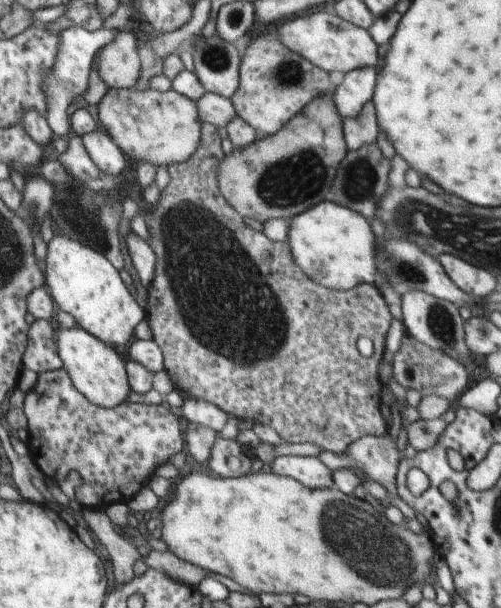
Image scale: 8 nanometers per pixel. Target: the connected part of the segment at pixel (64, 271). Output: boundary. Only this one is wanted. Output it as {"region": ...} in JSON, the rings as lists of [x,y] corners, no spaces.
{"region":[[[56,230],[44,263],[48,286],[58,307],[73,315],[77,323],[105,343],[126,351],[137,339],[136,332],[147,321],[146,308],[125,283],[121,270],[101,251]]]}

